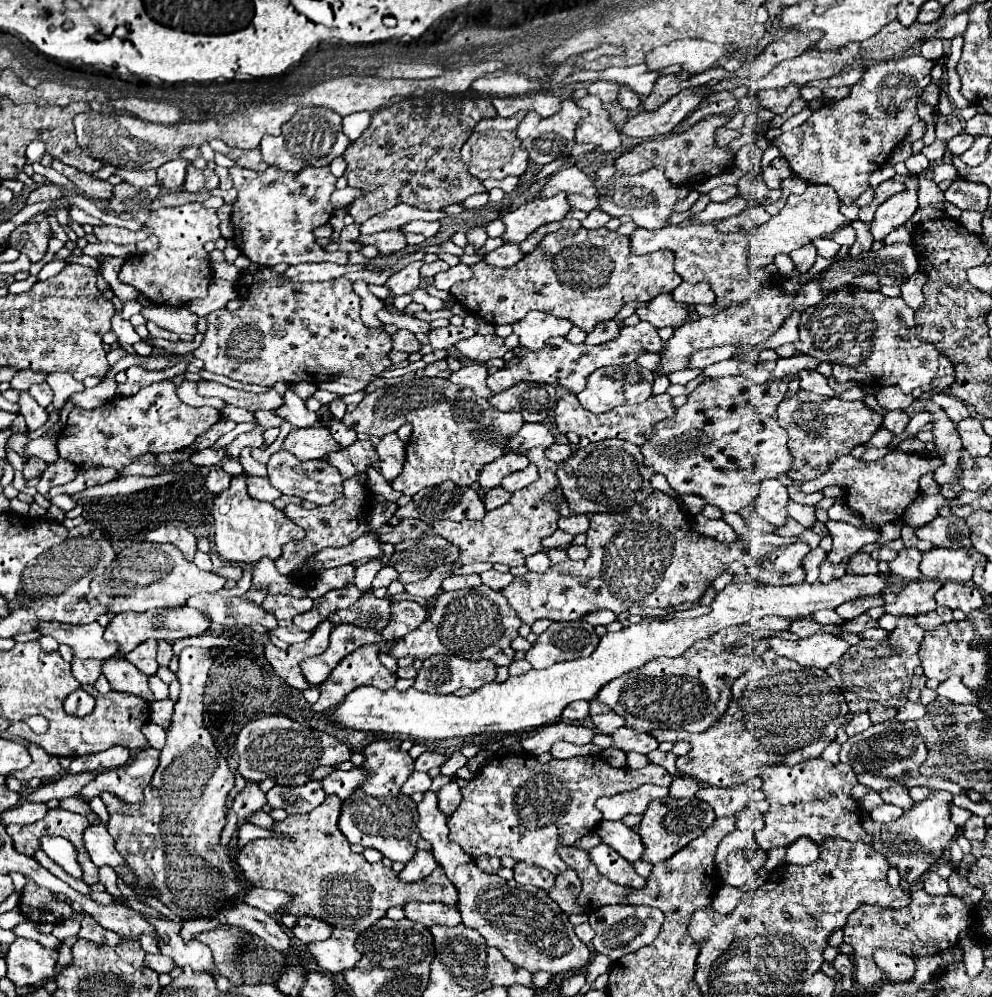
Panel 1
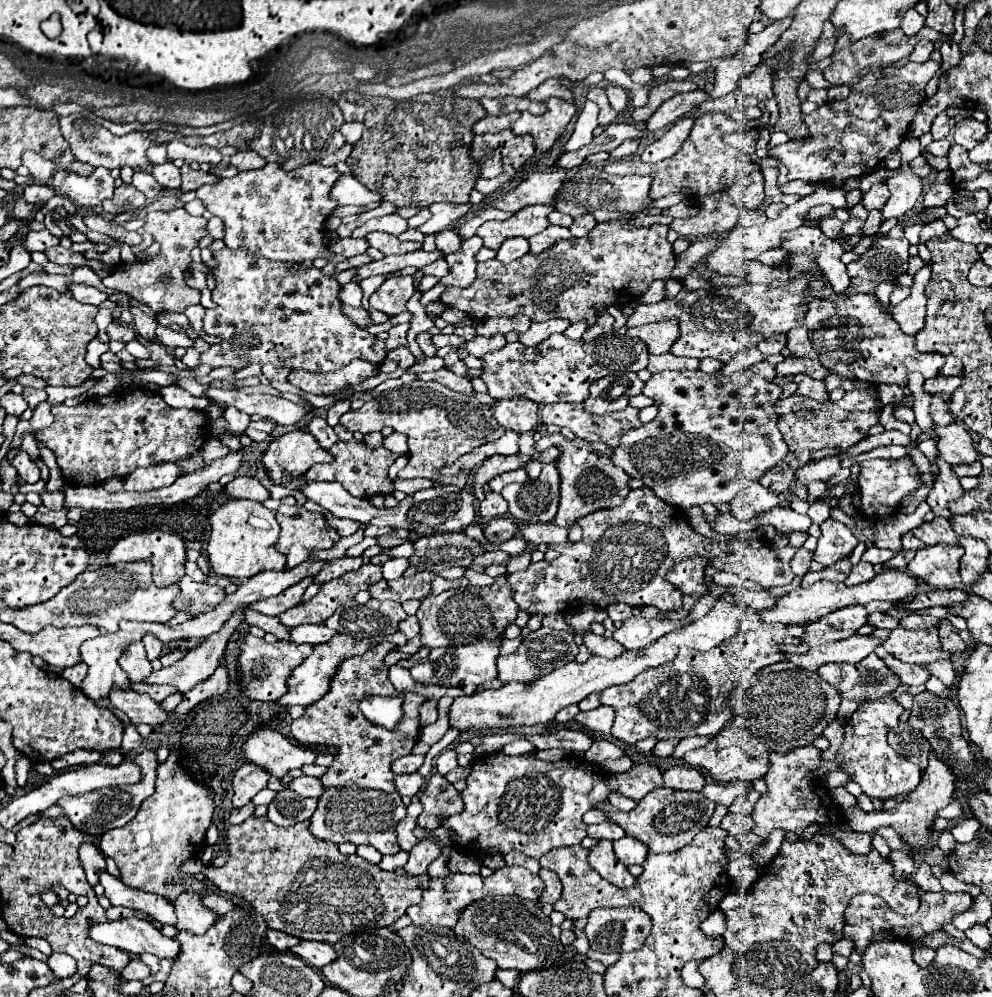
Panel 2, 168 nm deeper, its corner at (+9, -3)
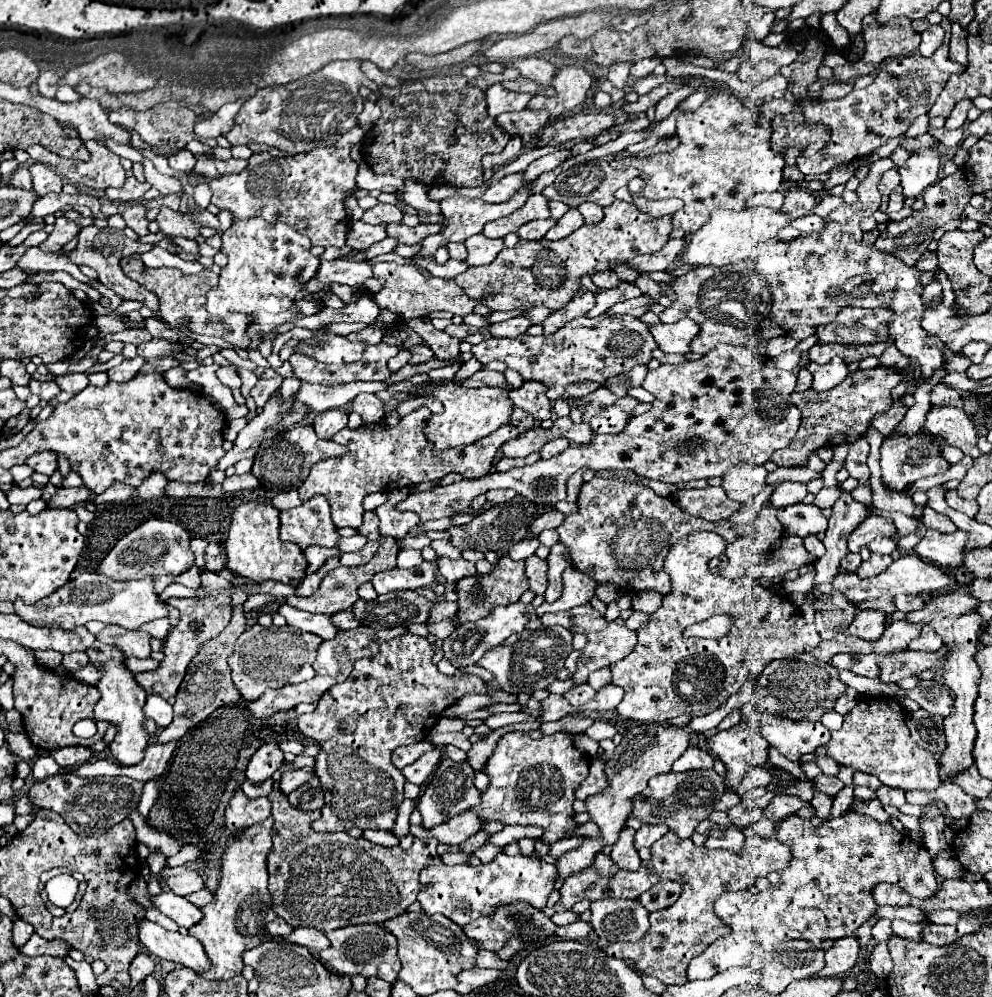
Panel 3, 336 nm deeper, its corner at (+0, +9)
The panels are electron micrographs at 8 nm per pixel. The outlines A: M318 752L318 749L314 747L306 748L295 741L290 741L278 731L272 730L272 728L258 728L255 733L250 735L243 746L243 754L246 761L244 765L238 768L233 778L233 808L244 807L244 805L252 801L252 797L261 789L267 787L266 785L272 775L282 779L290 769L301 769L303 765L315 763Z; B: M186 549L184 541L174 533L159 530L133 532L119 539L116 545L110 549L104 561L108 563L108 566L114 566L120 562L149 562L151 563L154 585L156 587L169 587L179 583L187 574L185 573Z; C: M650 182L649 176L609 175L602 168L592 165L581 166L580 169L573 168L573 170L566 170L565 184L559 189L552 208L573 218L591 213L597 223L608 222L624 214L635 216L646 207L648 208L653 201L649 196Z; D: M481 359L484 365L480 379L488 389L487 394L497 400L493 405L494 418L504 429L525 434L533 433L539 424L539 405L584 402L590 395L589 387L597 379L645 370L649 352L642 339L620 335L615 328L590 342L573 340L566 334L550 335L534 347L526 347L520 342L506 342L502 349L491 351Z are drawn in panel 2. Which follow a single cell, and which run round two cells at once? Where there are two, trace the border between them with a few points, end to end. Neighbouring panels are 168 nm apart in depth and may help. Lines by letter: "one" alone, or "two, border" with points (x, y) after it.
A: two, border (246, 761), (255, 762), (263, 766), (271, 775)
B: one
C: one
D: two, border (497, 400), (499, 398), (522, 397), (529, 398), (538, 405)

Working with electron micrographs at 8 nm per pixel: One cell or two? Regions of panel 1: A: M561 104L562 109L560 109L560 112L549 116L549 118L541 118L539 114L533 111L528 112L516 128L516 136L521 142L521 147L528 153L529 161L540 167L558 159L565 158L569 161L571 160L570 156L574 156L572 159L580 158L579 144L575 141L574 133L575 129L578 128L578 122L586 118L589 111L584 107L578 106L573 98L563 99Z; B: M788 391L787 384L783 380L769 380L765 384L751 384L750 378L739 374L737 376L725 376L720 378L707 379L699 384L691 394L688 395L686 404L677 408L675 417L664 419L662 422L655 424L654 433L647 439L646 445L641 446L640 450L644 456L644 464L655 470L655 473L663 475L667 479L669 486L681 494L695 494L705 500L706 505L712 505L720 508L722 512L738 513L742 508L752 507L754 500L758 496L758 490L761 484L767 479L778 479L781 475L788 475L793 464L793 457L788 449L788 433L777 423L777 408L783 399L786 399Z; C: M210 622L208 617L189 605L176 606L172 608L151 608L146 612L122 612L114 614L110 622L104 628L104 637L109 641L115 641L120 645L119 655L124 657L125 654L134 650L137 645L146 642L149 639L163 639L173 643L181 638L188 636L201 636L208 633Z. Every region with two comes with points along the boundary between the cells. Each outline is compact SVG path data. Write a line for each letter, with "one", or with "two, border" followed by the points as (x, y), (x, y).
A: one
B: one
C: one

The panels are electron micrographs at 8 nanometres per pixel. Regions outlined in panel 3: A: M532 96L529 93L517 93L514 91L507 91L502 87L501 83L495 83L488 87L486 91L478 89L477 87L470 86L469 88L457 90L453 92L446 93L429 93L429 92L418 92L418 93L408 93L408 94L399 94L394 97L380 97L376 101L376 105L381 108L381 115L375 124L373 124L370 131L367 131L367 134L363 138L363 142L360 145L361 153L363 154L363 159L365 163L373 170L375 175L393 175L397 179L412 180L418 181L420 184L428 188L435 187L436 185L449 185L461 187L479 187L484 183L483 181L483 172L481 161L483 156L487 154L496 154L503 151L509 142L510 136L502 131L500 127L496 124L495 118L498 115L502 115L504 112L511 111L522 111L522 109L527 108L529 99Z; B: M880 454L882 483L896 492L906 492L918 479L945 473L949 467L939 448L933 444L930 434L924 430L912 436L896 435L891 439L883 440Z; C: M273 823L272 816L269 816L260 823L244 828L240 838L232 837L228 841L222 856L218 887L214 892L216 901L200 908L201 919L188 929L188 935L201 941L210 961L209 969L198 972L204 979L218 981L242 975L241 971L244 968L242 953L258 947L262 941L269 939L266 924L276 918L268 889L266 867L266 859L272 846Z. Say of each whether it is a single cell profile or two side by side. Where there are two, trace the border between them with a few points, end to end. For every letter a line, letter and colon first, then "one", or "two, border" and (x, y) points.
A: two, border (486, 91), (485, 104), (487, 112), (494, 118)
B: one
C: one

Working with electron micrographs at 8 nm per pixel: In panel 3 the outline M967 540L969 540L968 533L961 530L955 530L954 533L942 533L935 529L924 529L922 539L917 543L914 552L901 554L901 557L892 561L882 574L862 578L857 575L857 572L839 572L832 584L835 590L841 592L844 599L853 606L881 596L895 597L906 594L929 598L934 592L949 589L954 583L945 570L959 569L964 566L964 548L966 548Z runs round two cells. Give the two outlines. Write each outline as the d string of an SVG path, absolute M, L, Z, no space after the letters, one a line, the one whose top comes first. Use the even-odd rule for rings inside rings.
M924 529L921 541L914 548L914 554L942 570L959 569L964 566L967 540L968 533L961 530L942 533L935 529Z
M914 552L901 554L899 559L891 562L887 570L875 577L862 578L857 575L857 572L839 572L832 581L835 590L841 592L844 595L844 599L849 601L853 606L881 596L895 597L900 594L906 594L929 598L934 592L937 593L949 589L952 583L954 582L950 574L936 565L923 561Z

